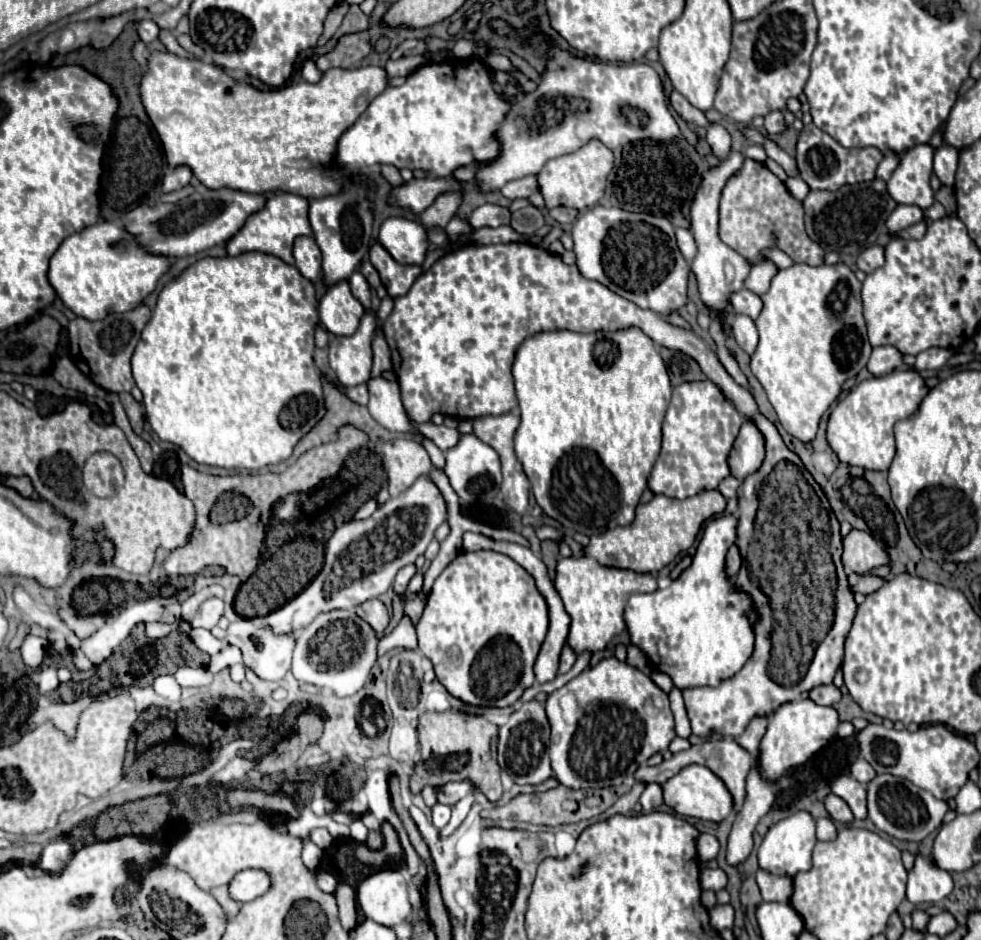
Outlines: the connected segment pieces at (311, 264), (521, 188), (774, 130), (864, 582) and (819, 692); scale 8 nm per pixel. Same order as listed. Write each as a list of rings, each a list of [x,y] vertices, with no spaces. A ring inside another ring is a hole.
[[[299,236],[293,242],[293,256],[297,270],[311,282],[319,278],[321,272],[321,250],[313,236]]]
[[[525,176],[525,178],[519,178],[519,180],[511,180],[501,188],[501,194],[509,200],[529,198],[533,192],[537,192],[537,178],[535,176]]]
[[[773,110],[771,114],[765,116],[765,128],[767,132],[773,136],[773,134],[779,134],[785,130],[785,124],[783,124],[783,114],[779,110]]]
[[[861,576],[859,584],[857,584],[857,592],[861,592],[861,594],[871,594],[871,592],[879,590],[883,582],[885,582],[885,580],[883,580],[883,578],[877,578],[877,576]]]
[[[827,684],[827,686],[815,686],[811,692],[809,692],[809,698],[815,700],[817,704],[825,704],[825,706],[831,706],[831,704],[837,704],[841,700],[841,692],[835,684]]]

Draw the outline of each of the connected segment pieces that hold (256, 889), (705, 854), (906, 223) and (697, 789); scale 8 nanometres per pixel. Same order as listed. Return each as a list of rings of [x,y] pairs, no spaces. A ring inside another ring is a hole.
[[[243,870],[231,880],[229,894],[237,902],[249,902],[263,896],[269,888],[271,876],[265,870]]]
[[[701,834],[697,838],[697,856],[699,856],[699,860],[711,860],[711,858],[717,856],[717,852],[719,852],[719,842],[717,842],[715,836]]]
[[[899,204],[899,206],[891,212],[891,216],[889,216],[889,220],[887,220],[887,230],[889,230],[889,234],[895,234],[895,232],[899,232],[899,230],[905,230],[905,228],[909,228],[909,226],[921,222],[921,220],[923,220],[923,214],[925,214],[925,212],[923,212],[919,206]]]
[[[691,764],[683,768],[677,776],[663,784],[663,800],[669,808],[673,808],[681,816],[691,816],[699,820],[707,820],[713,824],[723,822],[733,812],[733,798],[721,778],[717,778],[709,768]]]

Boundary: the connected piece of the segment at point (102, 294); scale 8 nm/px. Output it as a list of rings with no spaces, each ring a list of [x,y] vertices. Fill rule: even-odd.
[[[99,222],[93,226],[83,228],[81,232],[71,234],[59,246],[59,250],[51,256],[47,278],[51,288],[55,290],[57,298],[69,308],[73,314],[87,318],[87,320],[101,320],[111,312],[127,312],[139,306],[149,292],[155,290],[157,280],[169,270],[169,260],[163,256],[147,254],[135,240],[129,236],[121,226],[113,222]]]

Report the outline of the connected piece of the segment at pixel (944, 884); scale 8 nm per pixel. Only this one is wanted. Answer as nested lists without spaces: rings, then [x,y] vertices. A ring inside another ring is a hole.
[[[915,854],[913,868],[909,870],[907,900],[913,904],[933,904],[953,890],[953,880],[947,870],[939,870],[931,856]]]

